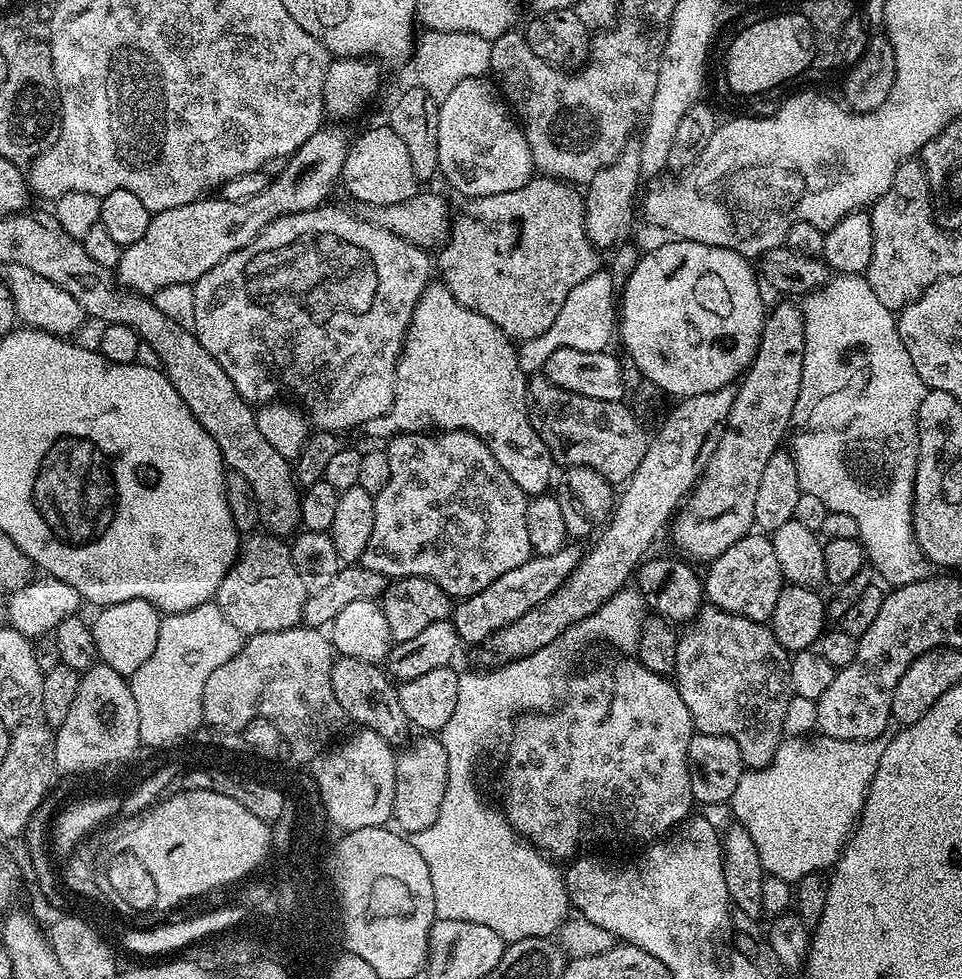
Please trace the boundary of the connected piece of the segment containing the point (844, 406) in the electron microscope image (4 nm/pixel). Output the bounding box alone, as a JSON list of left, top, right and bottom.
[792,274,930,585]

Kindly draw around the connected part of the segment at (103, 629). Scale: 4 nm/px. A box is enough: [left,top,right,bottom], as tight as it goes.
[91,600,162,678]

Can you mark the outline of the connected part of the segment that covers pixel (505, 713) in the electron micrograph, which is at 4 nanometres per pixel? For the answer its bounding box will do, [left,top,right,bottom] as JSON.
[411,646,570,942]

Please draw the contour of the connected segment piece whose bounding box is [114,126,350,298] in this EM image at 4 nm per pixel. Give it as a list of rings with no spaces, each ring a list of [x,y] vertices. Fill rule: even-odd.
[[[329,126],[321,127],[320,131],[314,133],[312,137],[306,141],[298,151],[293,152],[290,159],[287,161],[288,164],[284,169],[281,170],[280,174],[269,183],[268,187],[262,190],[262,194],[254,194],[254,198],[246,198],[245,200],[226,200],[223,198],[217,198],[217,200],[208,200],[212,198],[201,198],[190,202],[186,206],[174,206],[170,210],[162,210],[161,212],[155,213],[150,222],[150,226],[146,226],[146,234],[142,234],[142,238],[138,238],[138,242],[127,245],[120,253],[120,260],[116,264],[114,269],[114,276],[117,281],[125,289],[131,290],[141,296],[147,296],[149,298],[155,297],[158,290],[162,290],[166,286],[174,286],[175,284],[192,284],[198,278],[202,278],[202,274],[206,274],[210,270],[214,270],[214,266],[218,266],[218,262],[222,262],[230,254],[234,254],[238,250],[245,248],[251,240],[258,238],[260,232],[265,232],[268,225],[272,224],[282,216],[292,216],[296,212],[309,212],[311,208],[319,208],[325,203],[324,200],[328,195],[331,194],[335,188],[341,183],[344,174],[344,163],[346,162],[346,154],[348,153],[350,142],[348,138],[344,138],[343,132],[338,128],[328,128]]]

